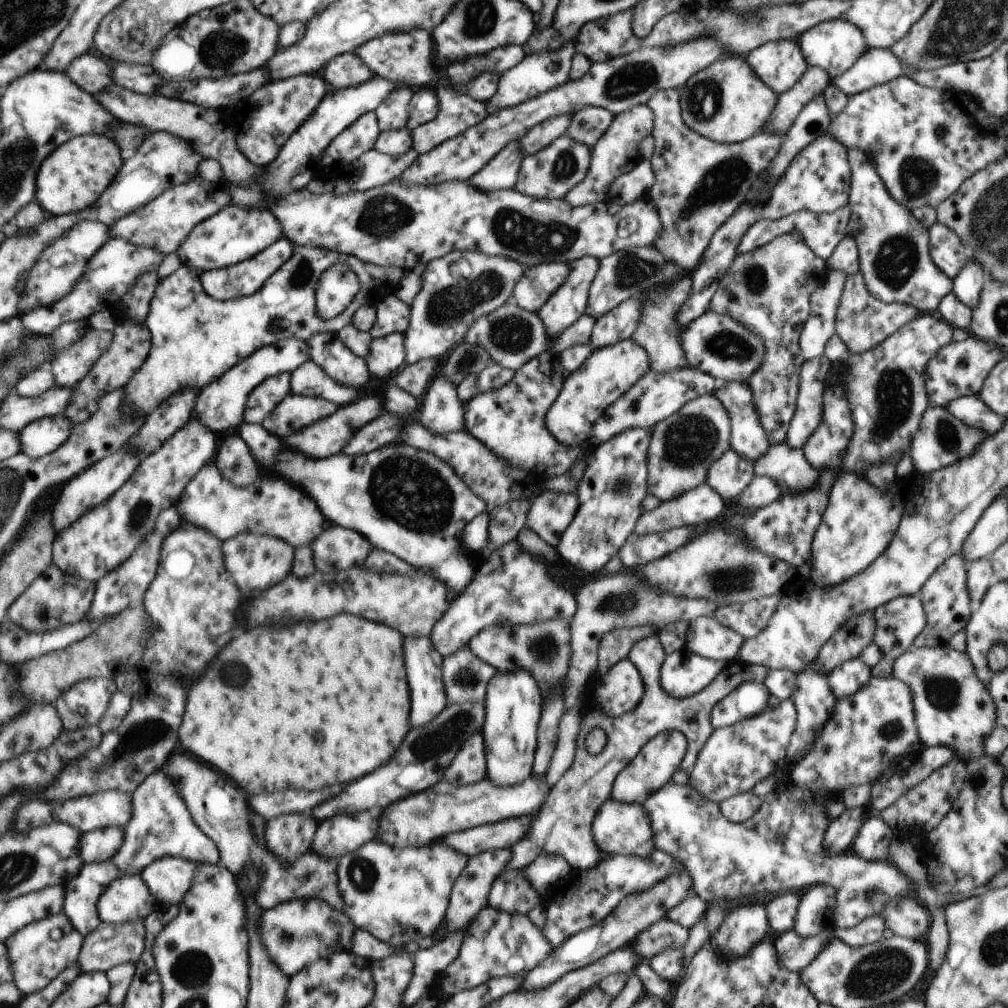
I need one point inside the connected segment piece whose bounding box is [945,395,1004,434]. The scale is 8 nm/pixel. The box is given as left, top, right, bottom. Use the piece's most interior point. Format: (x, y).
(972, 410)

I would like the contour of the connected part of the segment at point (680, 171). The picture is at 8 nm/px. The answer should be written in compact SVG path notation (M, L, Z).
M679 89L661 90L647 102L654 110L654 153L651 157L652 170L656 180L647 199L652 201L657 214L661 217L662 231L652 248L656 248L666 260L674 262L683 273L689 273L701 264L706 249L712 244L716 232L737 212L749 198L749 192L757 185L761 174L781 149L783 138L770 132L758 132L753 137L739 143L717 143L704 138L686 126L682 118L681 94Z

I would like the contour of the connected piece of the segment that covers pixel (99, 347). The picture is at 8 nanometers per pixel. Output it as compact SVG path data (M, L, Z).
M92 329L78 344L58 354L54 364L49 366L54 371L57 384L62 388L77 389L110 350L114 338L115 332Z

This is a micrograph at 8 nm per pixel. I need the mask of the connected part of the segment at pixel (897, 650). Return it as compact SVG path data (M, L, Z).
M919 595L898 596L892 600L878 606L873 611L874 620L876 620L877 630L874 630L872 643L877 644L882 651L882 660L876 666L872 667L874 677L884 678L892 677L894 662L906 654L908 649L913 648L914 639L922 632L926 626L926 616Z

